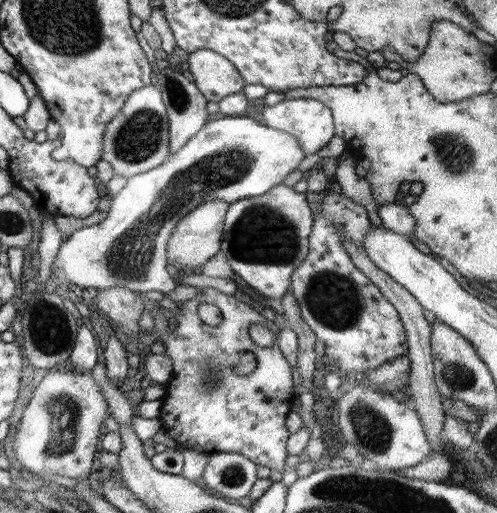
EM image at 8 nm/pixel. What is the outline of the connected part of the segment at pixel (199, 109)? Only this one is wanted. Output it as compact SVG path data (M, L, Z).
M171 65L167 68L153 70L153 84L159 87L161 91L161 99L166 109L168 119L168 139L169 151L167 151L167 159L169 154L176 153L180 147L189 141L192 135L195 135L201 126L205 125L210 116L205 110L205 98L196 88L196 85L187 80L178 70L177 67Z

